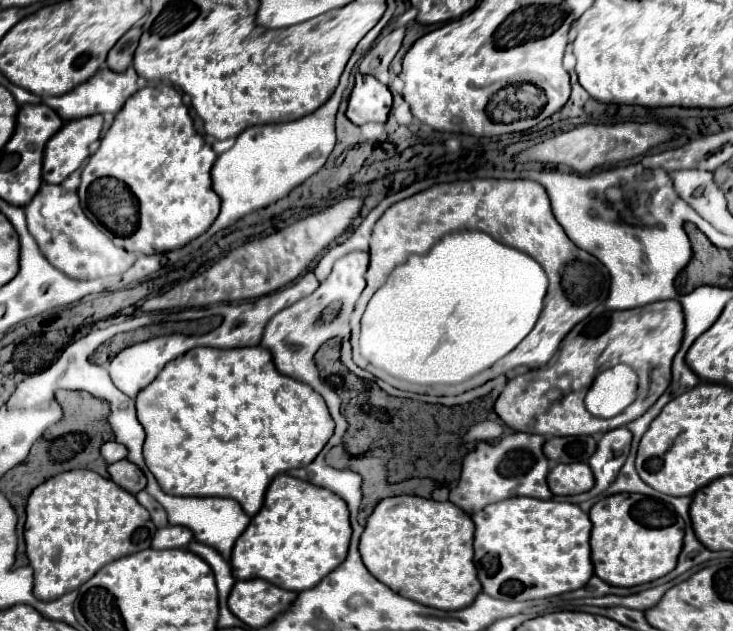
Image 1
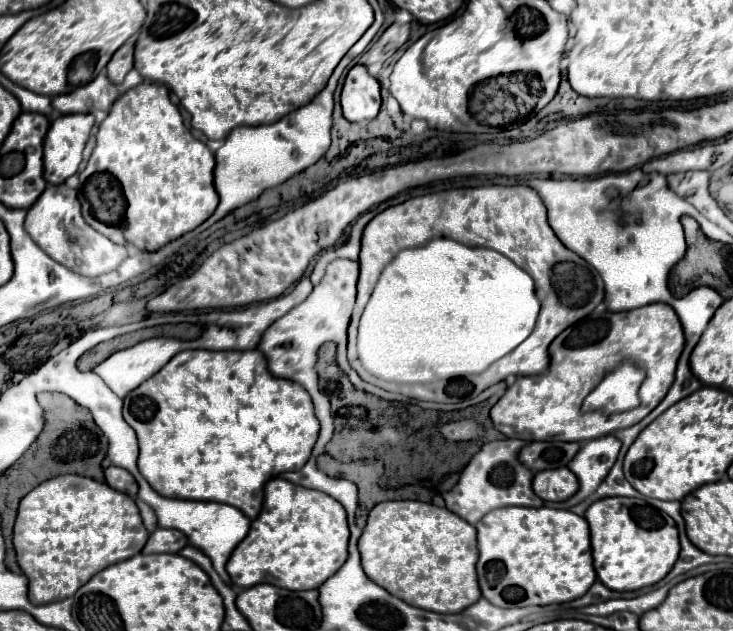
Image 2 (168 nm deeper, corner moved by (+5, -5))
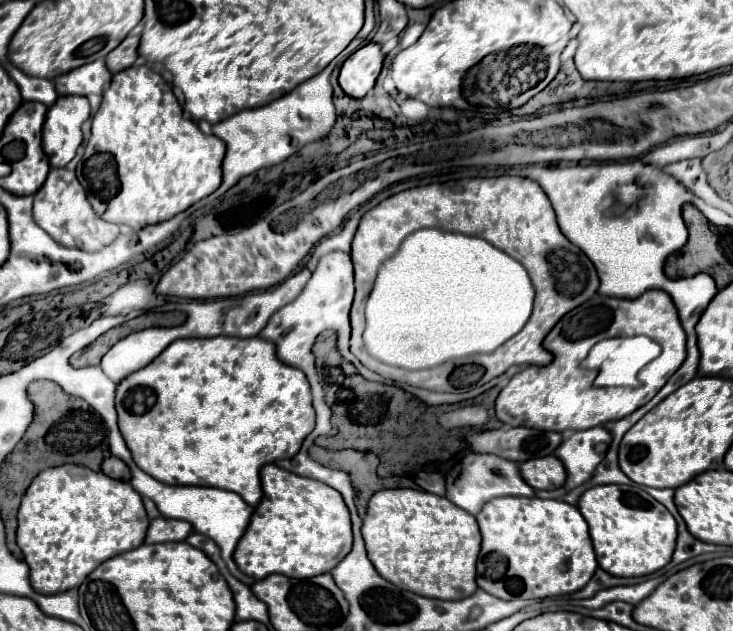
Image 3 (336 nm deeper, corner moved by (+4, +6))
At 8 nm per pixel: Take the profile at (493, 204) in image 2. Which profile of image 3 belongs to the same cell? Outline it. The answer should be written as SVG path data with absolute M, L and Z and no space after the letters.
M511 175L485 177L485 179L475 177L475 179L459 179L447 183L431 183L401 191L381 201L375 209L363 215L351 251L351 259L355 265L355 301L351 307L351 353L359 357L359 361L367 369L379 373L385 379L425 389L425 371L405 371L381 363L379 367L371 367L373 361L367 355L361 339L361 333L365 329L363 309L373 289L373 281L379 265L397 251L397 247L409 233L421 227L437 227L441 231L455 231L485 239L487 243L515 257L527 269L535 287L533 313L527 325L519 331L519 337L511 337L511 341L505 342L495 353L461 359L461 367L455 371L455 379L453 379L457 385L455 389L459 389L461 381L473 379L473 373L475 373L475 381L483 385L495 379L497 375L505 373L507 367L511 365L551 363L553 355L547 349L543 349L545 335L555 327L555 323L567 311L579 307L583 301L589 301L599 289L599 275L595 265L585 257L583 251L573 247L569 239L561 233L555 221L555 211L545 191L533 179L511 177Z

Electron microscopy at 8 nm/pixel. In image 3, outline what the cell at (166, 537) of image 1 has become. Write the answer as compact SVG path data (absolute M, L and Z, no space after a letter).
M157 517L151 521L145 543L165 543L165 541L185 541L191 533L187 521L175 521L167 517Z

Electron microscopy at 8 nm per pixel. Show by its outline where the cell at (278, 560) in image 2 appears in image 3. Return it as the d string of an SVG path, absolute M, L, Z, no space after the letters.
M277 465L261 469L261 485L263 499L255 507L247 533L233 553L237 567L245 575L263 579L271 573L283 573L307 579L329 573L351 551L351 519L339 491L321 481L293 475Z

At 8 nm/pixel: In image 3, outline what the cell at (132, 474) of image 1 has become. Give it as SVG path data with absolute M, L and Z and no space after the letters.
M117 457L105 459L103 465L101 465L101 471L103 471L105 475L113 477L113 479L119 479L119 481L129 481L129 479L131 479L131 471L129 471L127 465L125 465L121 459L117 459Z

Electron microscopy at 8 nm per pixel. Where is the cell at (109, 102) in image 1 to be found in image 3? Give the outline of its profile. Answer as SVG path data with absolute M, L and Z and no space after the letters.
M93 61L79 69L73 69L71 73L59 75L55 79L55 89L57 89L59 97L63 97L63 95L87 97L91 93L101 95L109 83L111 83L111 73L105 67L105 61Z

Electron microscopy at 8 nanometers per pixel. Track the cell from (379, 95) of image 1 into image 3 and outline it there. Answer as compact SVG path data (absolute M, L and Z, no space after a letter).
M367 43L343 63L339 75L341 89L353 99L363 99L375 87L381 65L383 65L381 47L377 43Z

